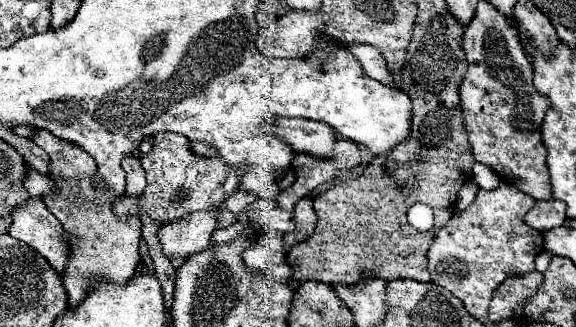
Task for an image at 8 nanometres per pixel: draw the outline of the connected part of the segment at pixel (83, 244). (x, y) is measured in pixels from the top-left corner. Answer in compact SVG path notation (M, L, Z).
M37 129L31 141L37 147L45 149L51 157L49 173L57 185L57 193L47 195L45 205L61 221L65 233L69 235L73 243L67 269L61 281L69 295L69 307L77 309L77 305L85 301L89 289L97 281L107 279L113 285L125 285L125 281L131 279L137 263L141 261L141 255L139 255L141 221L137 217L129 217L127 223L123 223L113 215L111 209L113 209L113 201L117 199L117 195L111 191L93 189L91 177L95 173L95 161L81 147L69 141L61 141L59 137L41 129Z

